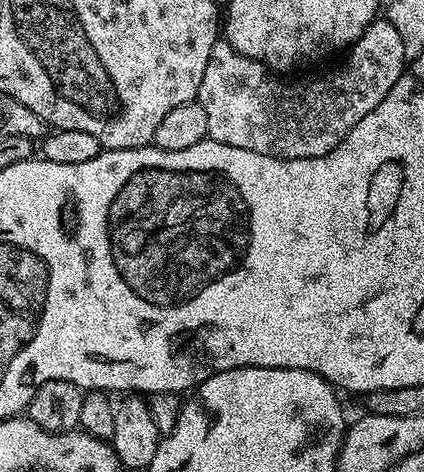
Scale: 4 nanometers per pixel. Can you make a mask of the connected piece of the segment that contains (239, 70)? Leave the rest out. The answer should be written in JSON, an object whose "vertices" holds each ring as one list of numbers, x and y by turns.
{"vertices":[[387,18,373,20,345,56,344,65,325,76,288,80,292,78,281,78,262,62,238,54,227,40,217,40,210,50,198,97,202,110,206,110,208,139,283,160,330,154,390,94,406,70,402,38]]}

